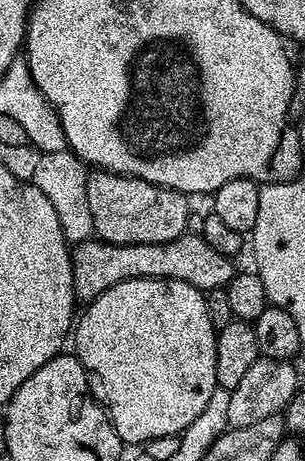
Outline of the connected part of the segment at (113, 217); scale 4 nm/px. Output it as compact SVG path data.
M101 170L87 175L86 189L94 236L107 244L167 244L187 235L185 223L192 206L181 192L161 188L135 176Z

